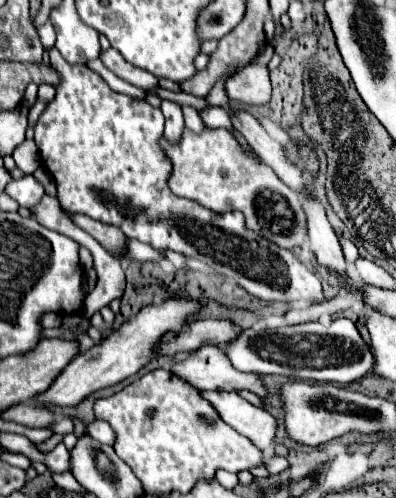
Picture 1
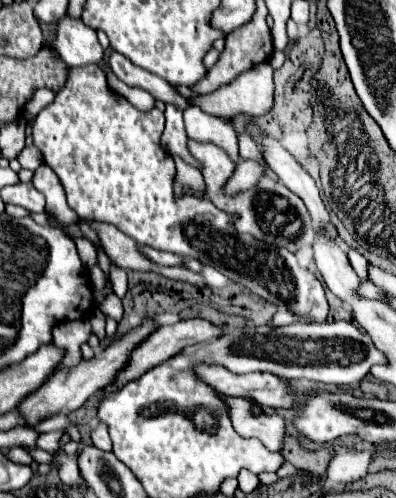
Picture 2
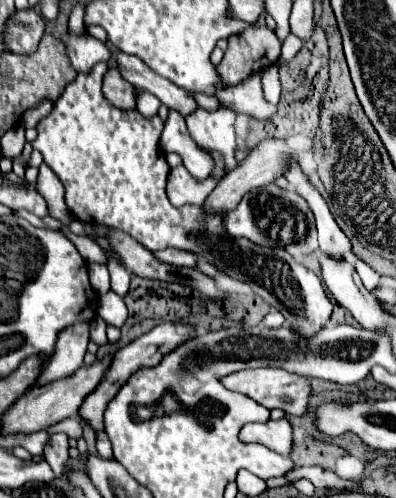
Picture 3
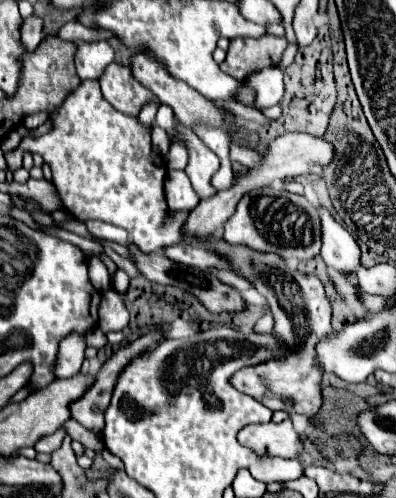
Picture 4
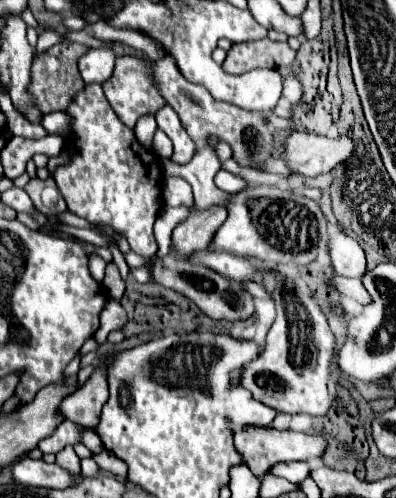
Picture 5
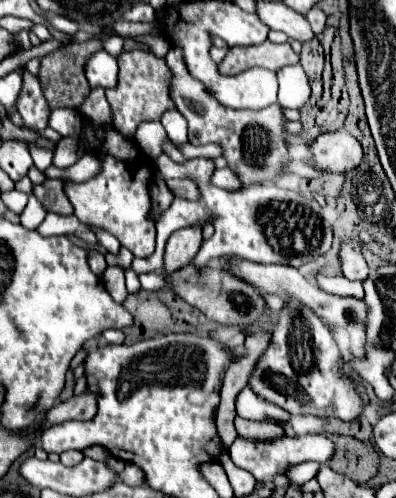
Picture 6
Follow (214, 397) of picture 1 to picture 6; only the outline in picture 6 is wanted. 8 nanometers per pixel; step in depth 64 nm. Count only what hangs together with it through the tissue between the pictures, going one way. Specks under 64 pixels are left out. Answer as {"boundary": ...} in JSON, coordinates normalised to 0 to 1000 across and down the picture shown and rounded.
{"boundary":[[[773,871],[773,876],[747,876],[747,880],[707,880],[707,884],[692,884],[692,888],[636,888],[636,884],[616,884],[616,880],[596,880],[591,892],[581,896],[581,912],[586,912],[586,928],[601,936],[601,940],[616,940],[626,944],[652,968],[677,968],[687,964],[692,956],[702,952],[717,952],[717,944],[727,944],[732,936],[747,936],[747,932],[763,932],[763,928],[778,928],[778,924],[798,924],[808,932],[828,932],[838,924],[848,908],[848,896],[838,884],[818,880],[818,876],[788,876],[788,871]]]}

